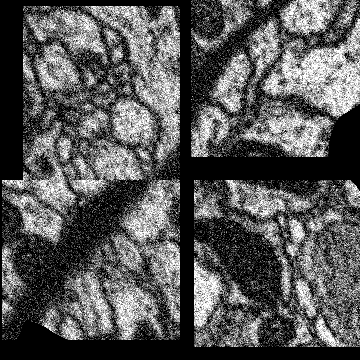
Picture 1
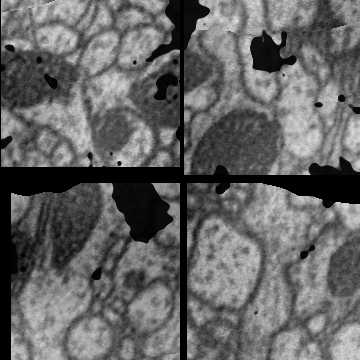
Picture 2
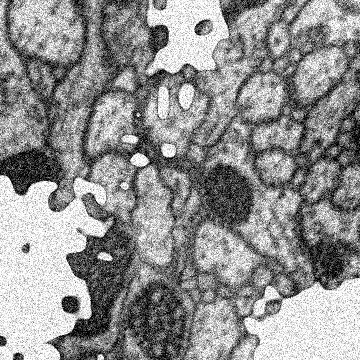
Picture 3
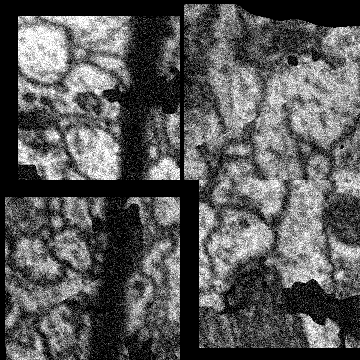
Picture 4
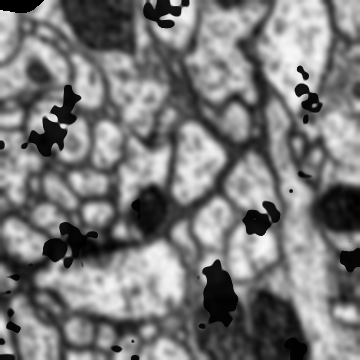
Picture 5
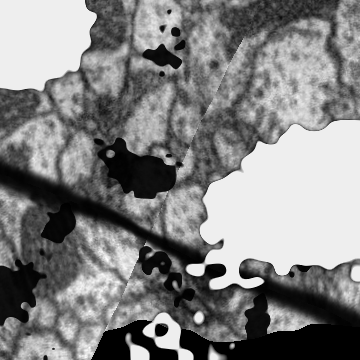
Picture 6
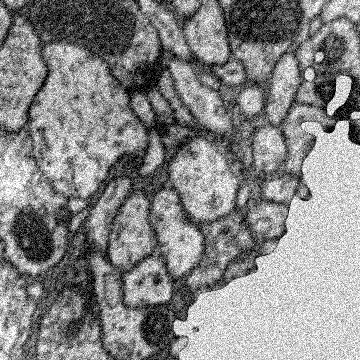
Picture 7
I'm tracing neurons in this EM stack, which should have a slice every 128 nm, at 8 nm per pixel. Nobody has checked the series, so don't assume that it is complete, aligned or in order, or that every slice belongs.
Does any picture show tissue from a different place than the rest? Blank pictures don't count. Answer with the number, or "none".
none

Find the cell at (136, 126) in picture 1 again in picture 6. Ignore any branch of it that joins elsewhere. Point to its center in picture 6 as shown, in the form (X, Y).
(78, 160)

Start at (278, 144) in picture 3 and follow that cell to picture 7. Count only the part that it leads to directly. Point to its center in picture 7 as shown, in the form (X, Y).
(287, 190)

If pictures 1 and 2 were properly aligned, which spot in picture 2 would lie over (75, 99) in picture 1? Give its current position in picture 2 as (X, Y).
(140, 319)

